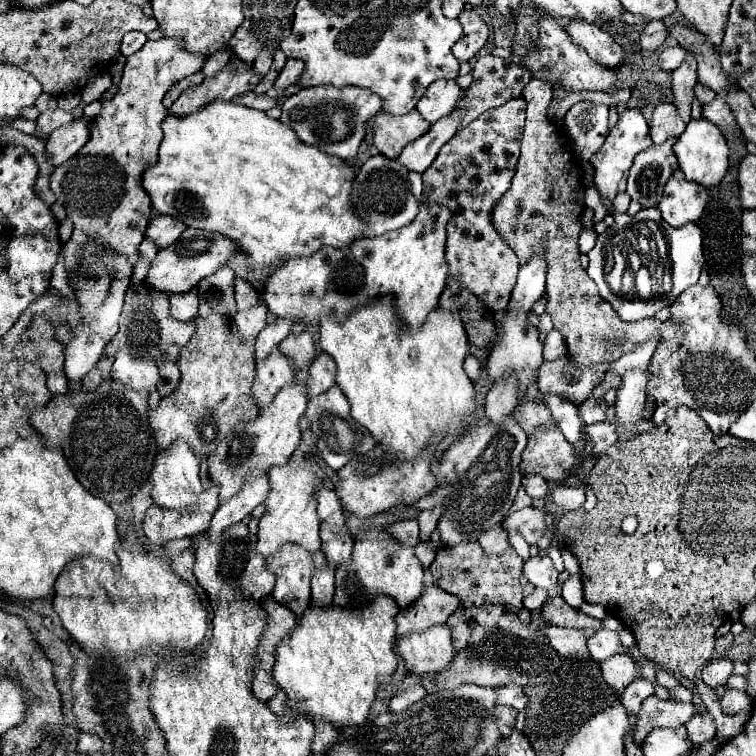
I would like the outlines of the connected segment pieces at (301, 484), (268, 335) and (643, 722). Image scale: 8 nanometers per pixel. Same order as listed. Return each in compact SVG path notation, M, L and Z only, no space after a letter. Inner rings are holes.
M303 456L297 460L289 460L283 466L275 466L269 470L269 482L271 482L271 490L265 500L267 512L259 520L257 552L269 558L285 542L299 544L309 552L319 552L321 550L321 538L319 538L321 520L317 518L317 488L321 486L321 480L317 476L317 458Z
M275 318L273 322L269 322L255 342L257 360L265 358L271 352L271 348L275 348L283 338L287 338L287 334L291 332L291 326L293 326L293 318Z
M657 696L647 698L637 714L637 726L635 726L635 744L643 744L647 734L653 728L667 726L677 728L683 726L691 716L695 714L695 706L691 702L677 702L677 700L659 700Z

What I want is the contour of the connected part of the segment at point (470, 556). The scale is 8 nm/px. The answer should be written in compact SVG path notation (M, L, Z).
M463 542L457 546L443 546L437 550L435 562L431 564L431 574L435 578L435 584L439 588L443 588L445 592L457 596L461 600L461 610L457 612L457 620L453 620L451 628L467 628L467 636L471 636L471 626L469 620L475 620L479 610L485 610L487 606L497 606L497 614L493 614L490 626L500 628L504 626L504 630L523 639L537 640L539 632L537 625L524 624L519 620L519 612L523 608L521 600L521 584L519 584L519 576L521 576L521 568L523 568L523 560L517 556L517 552L513 548L509 548L503 556L489 556L485 554L485 550L479 546L479 542Z

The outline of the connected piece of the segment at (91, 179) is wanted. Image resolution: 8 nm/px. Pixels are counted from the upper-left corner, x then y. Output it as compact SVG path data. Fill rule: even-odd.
M179 38L145 42L139 52L127 58L117 94L111 100L103 100L101 114L93 120L89 142L75 154L75 158L57 166L51 176L51 190L57 198L67 198L65 210L75 224L71 240L63 244L63 256L71 284L81 288L75 290L81 312L89 312L103 302L113 272L107 268L95 280L89 278L87 270L79 270L79 248L89 238L95 238L97 242L107 244L109 250L129 256L131 266L135 266L139 244L151 216L151 200L147 200L145 190L141 190L141 172L157 160L157 150L163 138L161 120L167 114L161 100L171 84L199 72L205 62L207 56L193 54L187 48L183 50Z

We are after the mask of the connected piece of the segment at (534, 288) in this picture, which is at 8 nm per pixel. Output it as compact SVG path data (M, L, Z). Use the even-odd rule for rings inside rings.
M537 252L519 268L517 284L511 292L509 310L531 310L535 300L545 294L545 276L547 260Z

